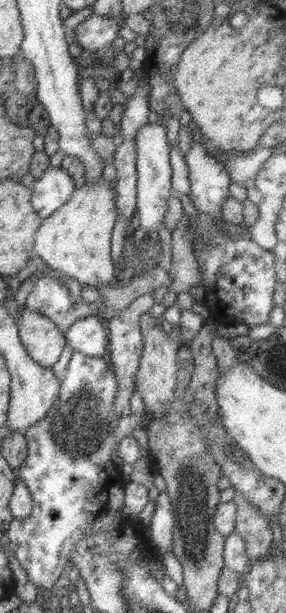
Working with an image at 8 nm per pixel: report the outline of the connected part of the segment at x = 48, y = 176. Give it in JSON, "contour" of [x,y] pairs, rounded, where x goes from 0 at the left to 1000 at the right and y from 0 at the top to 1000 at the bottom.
{"contour":[[[171,271],[105,308],[112,338],[143,356],[164,356],[248,323],[266,303],[231,277]]]}

